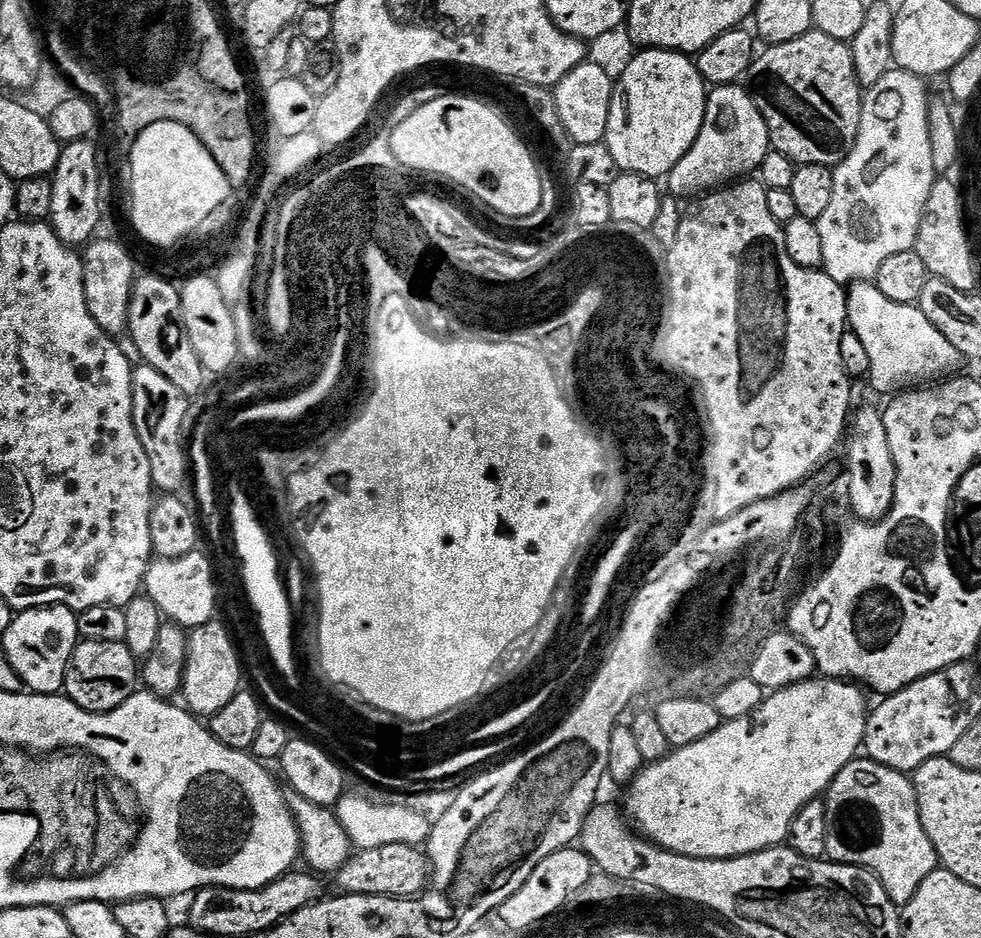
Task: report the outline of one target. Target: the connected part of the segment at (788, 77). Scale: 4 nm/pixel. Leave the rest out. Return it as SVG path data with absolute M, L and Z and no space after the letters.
M815 30L807 32L794 42L765 47L753 60L746 80L766 122L769 145L797 166L825 164L835 169L854 150L864 92L854 70L851 43Z

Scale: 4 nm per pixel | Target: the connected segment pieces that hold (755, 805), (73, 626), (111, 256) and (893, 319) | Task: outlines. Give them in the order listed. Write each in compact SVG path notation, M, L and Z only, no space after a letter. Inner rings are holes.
M811 678L800 684L781 688L780 691L773 691L751 716L723 721L720 728L714 730L714 734L702 738L702 742L694 742L685 748L677 748L669 752L666 759L641 768L635 780L626 788L628 797L625 798L624 804L622 803L622 808L627 819L635 825L641 836L645 836L653 844L657 844L659 848L665 848L674 854L682 854L699 860L729 860L735 856L745 856L751 852L761 852L767 848L783 845L791 833L792 823L796 815L810 801L821 799L827 793L828 787L832 785L834 777L851 760L857 759L861 755L870 711L870 703L868 704L864 695L866 695L865 689L855 682L829 680L827 678Z
M57 604L51 608L30 608L13 615L10 630L2 638L2 646L10 658L10 666L18 670L25 689L38 696L57 695L64 687L66 670L80 640L77 613Z
M93 239L82 252L86 306L100 329L116 338L119 337L119 332L124 334L128 331L130 298L138 279L138 271L136 272L136 264L132 261L131 254L118 241L100 239Z
M857 282L847 289L847 293L848 328L858 334L870 357L868 376L874 391L899 394L939 381L955 373L952 371L962 364L960 352L946 342L938 326L934 326L917 305L890 302L890 298L872 282Z

